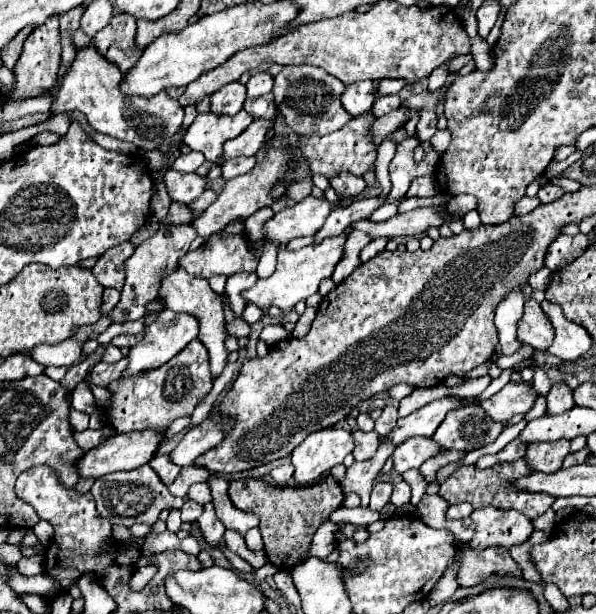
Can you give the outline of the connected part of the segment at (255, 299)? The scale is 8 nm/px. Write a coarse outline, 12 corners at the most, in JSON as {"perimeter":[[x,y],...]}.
{"perimeter":[[347,233],[281,249],[275,273],[243,291],[283,311],[319,291],[345,253]]}

